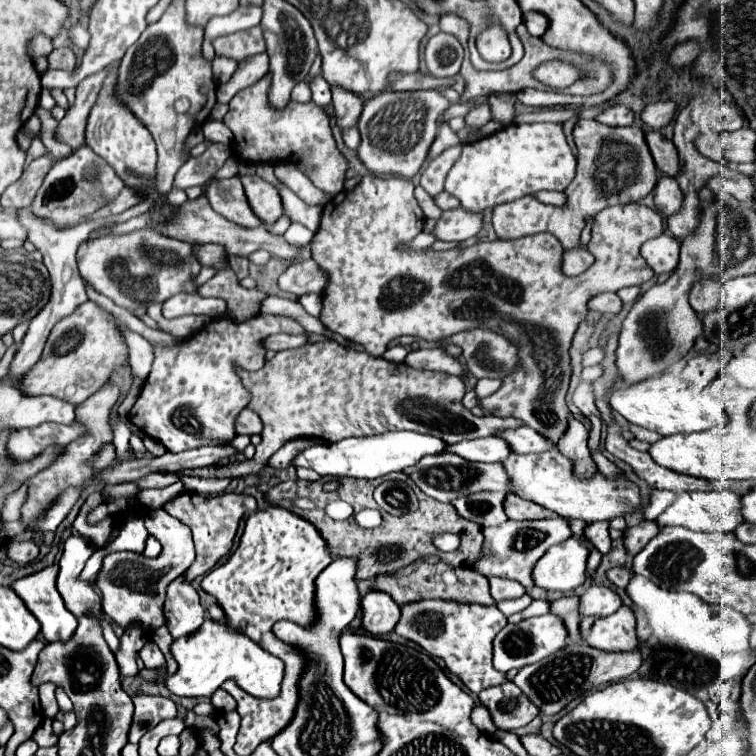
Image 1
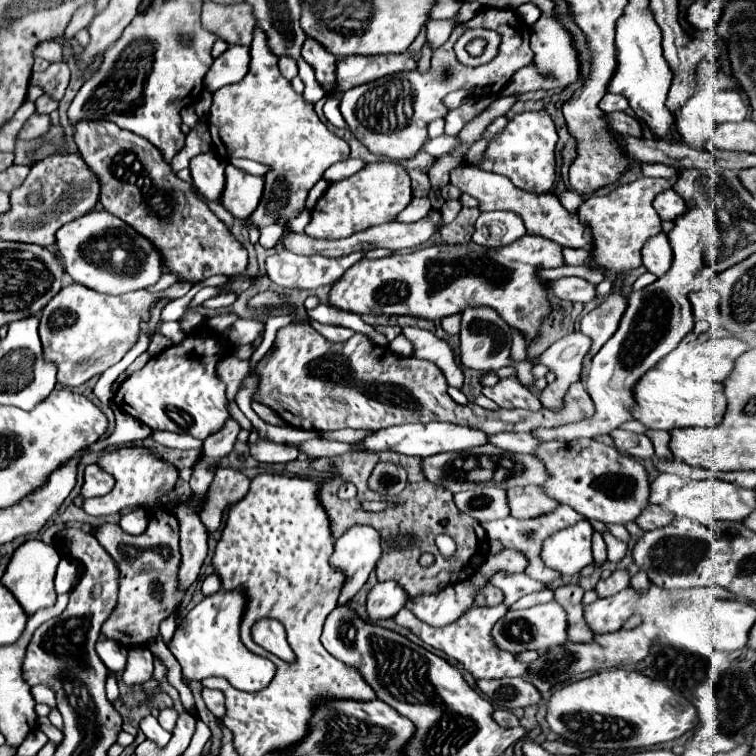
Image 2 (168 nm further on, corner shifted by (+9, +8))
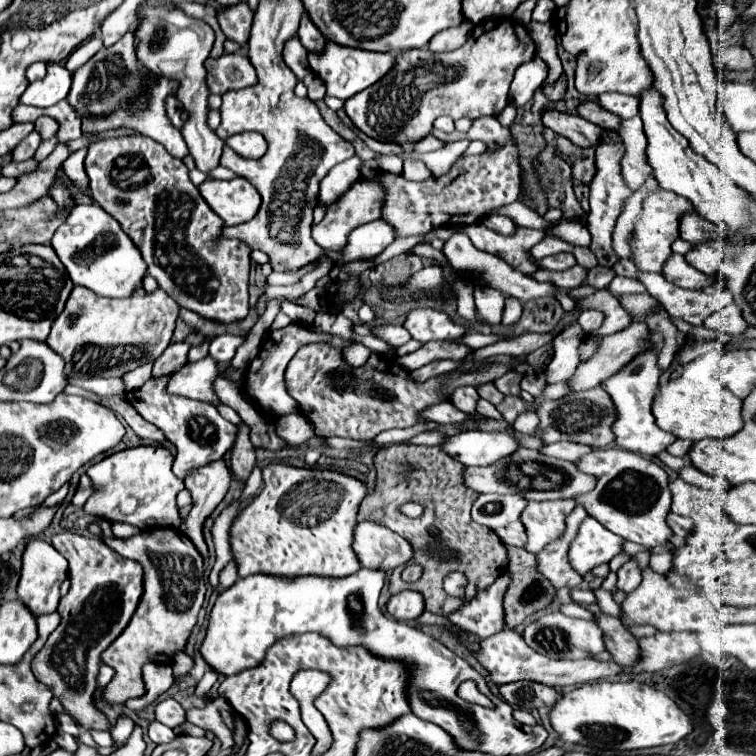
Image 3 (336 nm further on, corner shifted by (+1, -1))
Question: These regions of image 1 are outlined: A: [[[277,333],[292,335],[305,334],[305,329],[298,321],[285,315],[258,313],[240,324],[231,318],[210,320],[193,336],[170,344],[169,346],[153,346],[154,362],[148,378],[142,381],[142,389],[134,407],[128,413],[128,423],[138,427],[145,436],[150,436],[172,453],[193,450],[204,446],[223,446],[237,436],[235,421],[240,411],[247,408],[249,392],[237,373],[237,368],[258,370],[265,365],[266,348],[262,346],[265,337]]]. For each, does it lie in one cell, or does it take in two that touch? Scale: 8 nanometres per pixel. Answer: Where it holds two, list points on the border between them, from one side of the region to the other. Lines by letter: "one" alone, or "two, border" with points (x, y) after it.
A: one

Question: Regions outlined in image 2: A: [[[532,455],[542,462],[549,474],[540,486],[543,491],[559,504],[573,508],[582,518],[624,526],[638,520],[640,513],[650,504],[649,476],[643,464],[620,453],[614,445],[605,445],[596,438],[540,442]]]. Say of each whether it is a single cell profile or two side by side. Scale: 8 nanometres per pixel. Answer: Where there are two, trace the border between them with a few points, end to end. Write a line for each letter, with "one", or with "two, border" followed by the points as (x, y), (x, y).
A: one

